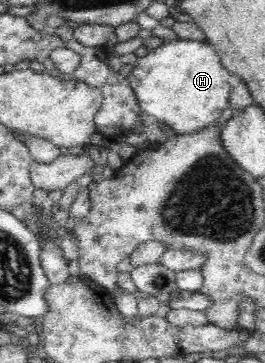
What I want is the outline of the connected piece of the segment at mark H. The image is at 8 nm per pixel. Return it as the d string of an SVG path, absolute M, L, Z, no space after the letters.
M168 41L139 57L127 78L141 109L177 134L195 133L213 124L228 107L228 95L232 91L228 83L230 73L207 41Z

